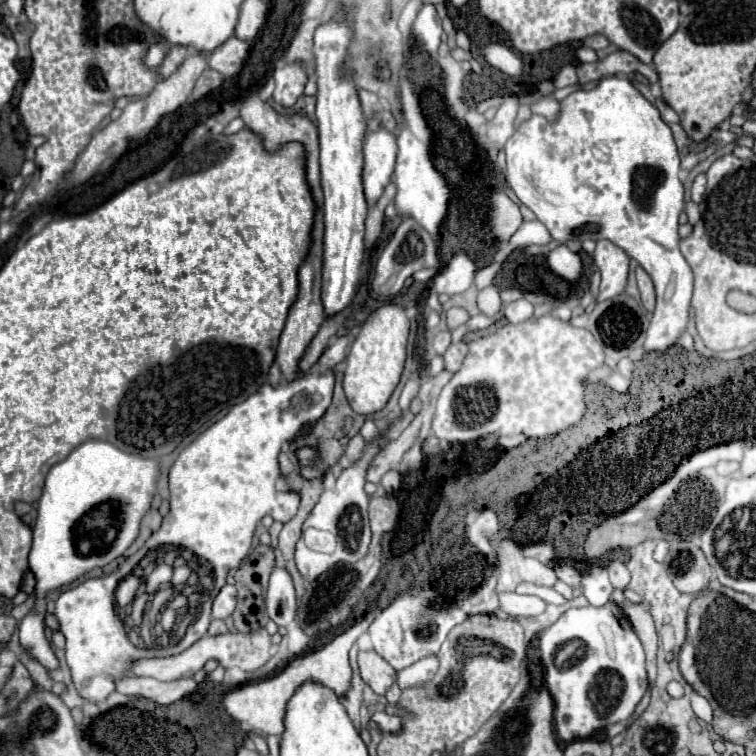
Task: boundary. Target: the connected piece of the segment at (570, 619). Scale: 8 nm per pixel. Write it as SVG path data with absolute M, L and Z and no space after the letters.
M612 601L604 607L568 609L542 633L538 649L546 669L546 689L554 699L556 735L564 743L586 739L606 725L630 719L648 687L642 643Z

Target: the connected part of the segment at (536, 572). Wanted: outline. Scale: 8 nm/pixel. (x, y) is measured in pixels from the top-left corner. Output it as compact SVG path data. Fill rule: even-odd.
M498 541L496 545L498 553L498 569L500 569L500 581L498 591L514 591L520 583L534 583L542 587L554 587L556 585L556 573L542 565L536 559L526 559L520 555L520 549L512 541Z

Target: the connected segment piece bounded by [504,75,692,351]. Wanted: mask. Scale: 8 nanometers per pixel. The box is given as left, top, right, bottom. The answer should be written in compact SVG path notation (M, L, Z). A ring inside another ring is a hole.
M610 75L610 77L602 77L598 81L598 85L590 91L574 91L570 93L564 101L560 101L560 113L556 117L556 121L548 121L546 117L542 115L532 115L528 121L524 121L516 133L508 139L506 147L504 147L504 153L506 153L506 181L508 185L514 189L514 193L518 195L518 199L528 207L528 199L532 201L534 209L536 209L536 201L538 201L538 219L548 227L550 235L556 239L556 241L568 241L568 239L578 239L578 241L584 241L584 239L610 239L614 241L618 247L622 247L628 257L636 259L638 265L652 277L654 281L654 289L656 289L656 309L652 313L652 319L650 319L650 329L648 329L648 337L646 337L646 343L644 343L644 349L648 351L666 351L668 347L676 345L678 341L678 335L682 335L686 331L686 325L688 325L688 309L690 309L690 297L692 297L692 269L688 267L686 259L682 257L680 249L678 249L678 215L680 211L684 209L684 187L680 183L680 157L678 157L678 151L676 151L676 143L672 139L672 131L670 127L660 119L660 113L658 109L646 101L642 97L642 93L632 85L630 79L622 77L622 75Z

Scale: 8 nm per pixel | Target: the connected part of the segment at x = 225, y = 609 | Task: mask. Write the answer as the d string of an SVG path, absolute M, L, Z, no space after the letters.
M228 583L220 589L220 593L214 599L212 617L214 619L226 619L228 615L234 613L234 609L236 609L236 589L234 589L234 585Z

